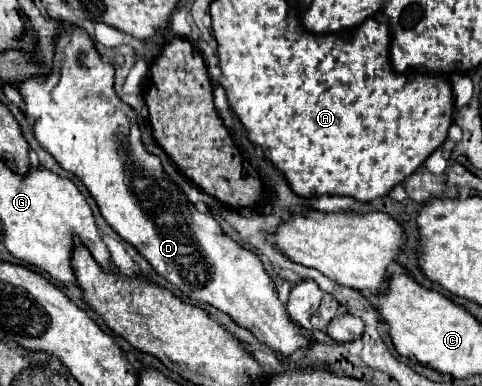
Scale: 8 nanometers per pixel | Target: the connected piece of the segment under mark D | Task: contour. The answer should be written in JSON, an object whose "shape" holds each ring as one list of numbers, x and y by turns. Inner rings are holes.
{"shape":[[62,26,54,56,54,72,50,76,38,76,22,82,18,90,26,104,26,114,34,118,34,136,40,146,88,188,104,220,120,238,130,242,150,262,156,274,180,288,180,292,188,298,206,302,228,314,238,326,250,330,262,344,270,346,280,356,292,356,298,350,306,352,310,348,310,340,302,334,300,326,288,318,260,258,228,238,210,214,198,212,188,202,186,194,164,174,160,160,146,152,134,110,114,92,114,66,102,62,94,42,82,28]]}

